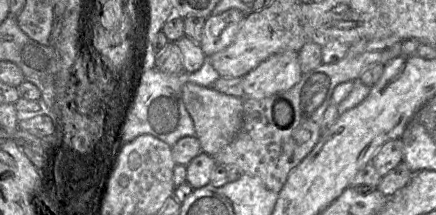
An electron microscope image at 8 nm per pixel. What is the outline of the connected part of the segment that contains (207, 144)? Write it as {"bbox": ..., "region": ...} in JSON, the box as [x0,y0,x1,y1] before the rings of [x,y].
{"bbox":[181,83,243,156],"region":[[[193,83],[183,85],[181,99],[193,121],[195,137],[200,143],[202,152],[214,156],[219,150],[230,144],[239,133],[243,124],[242,99]]]}

